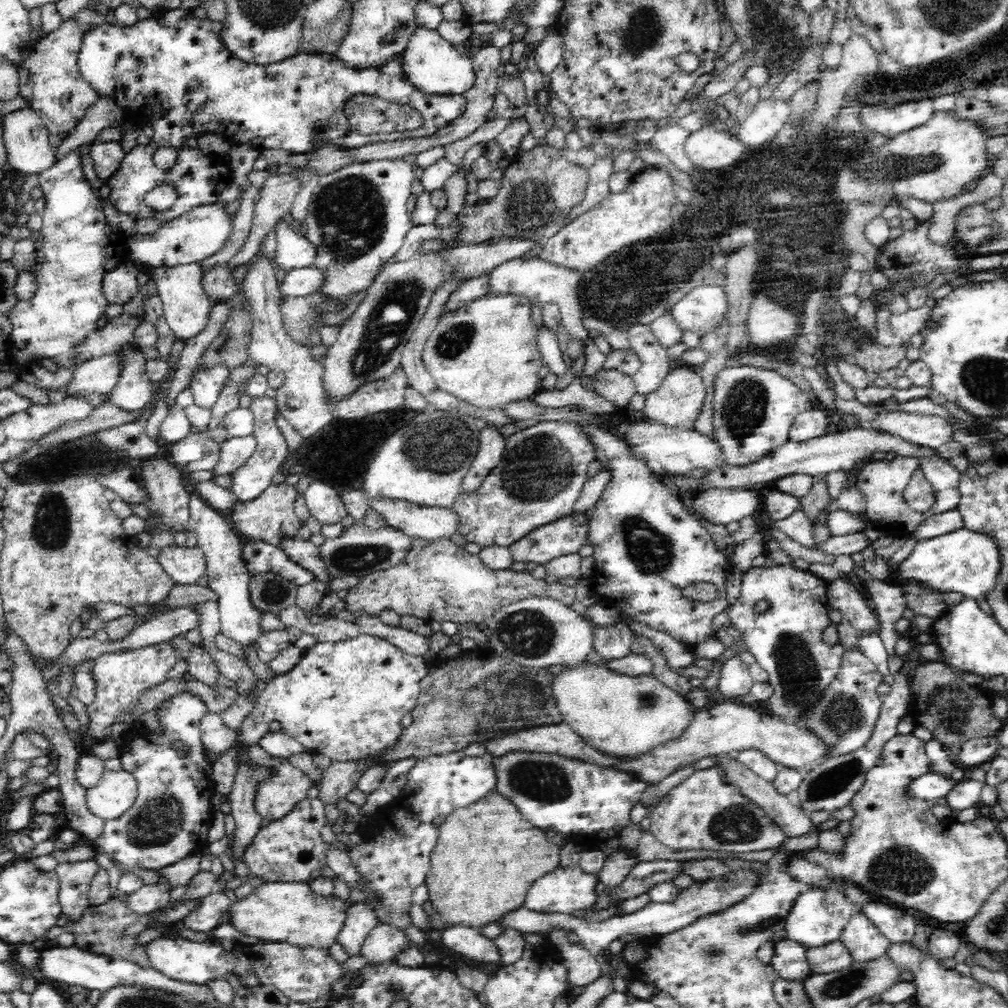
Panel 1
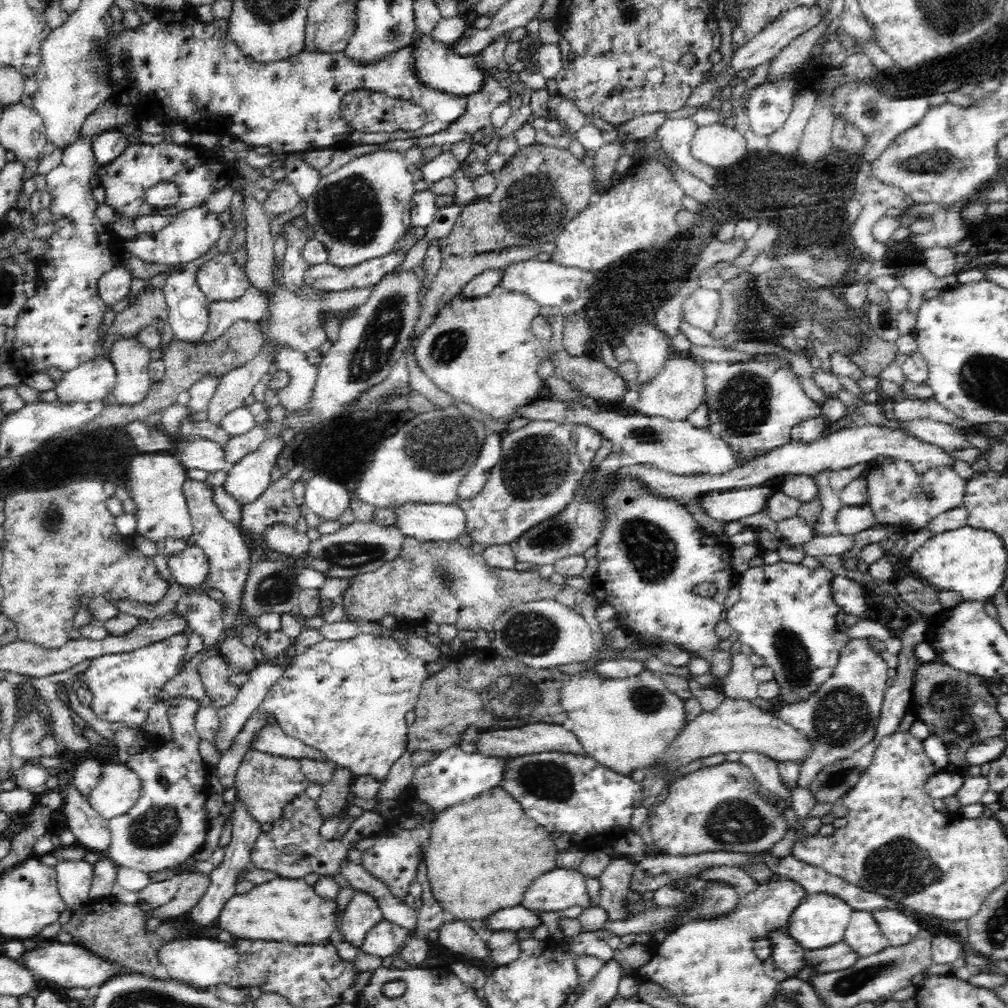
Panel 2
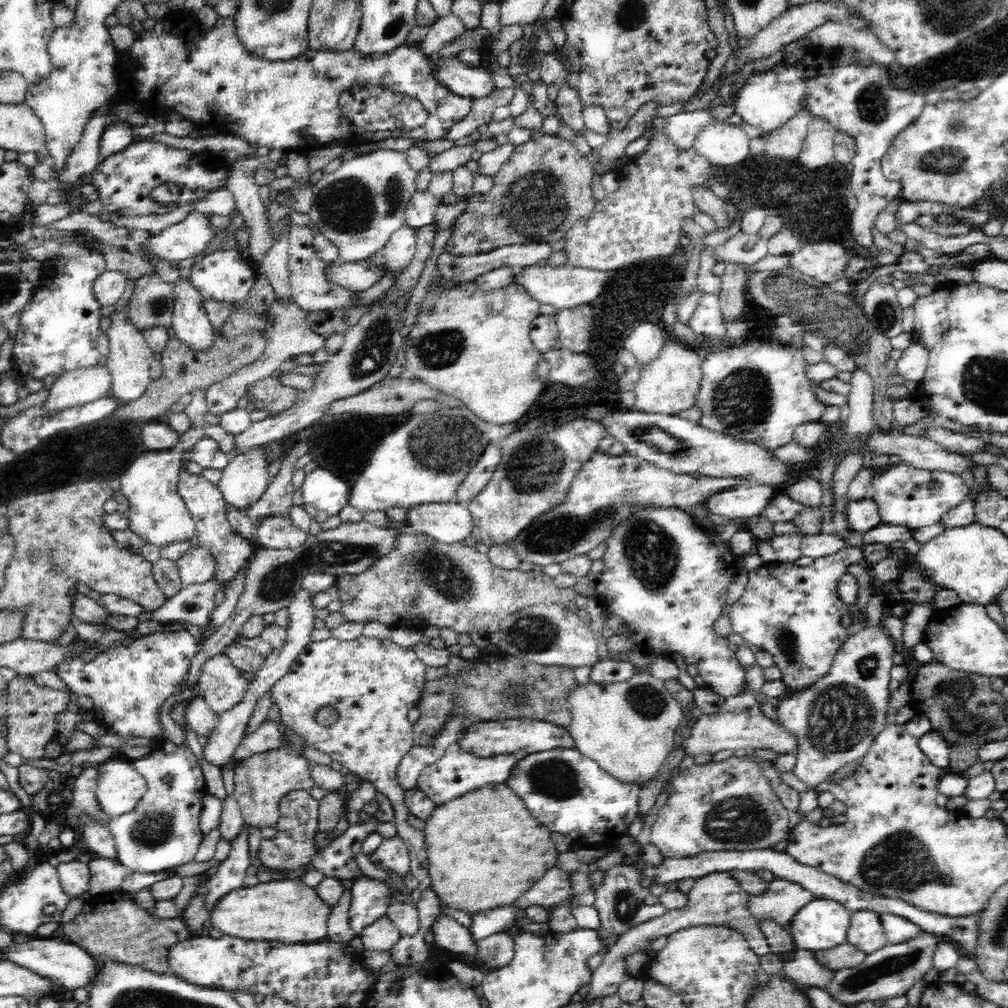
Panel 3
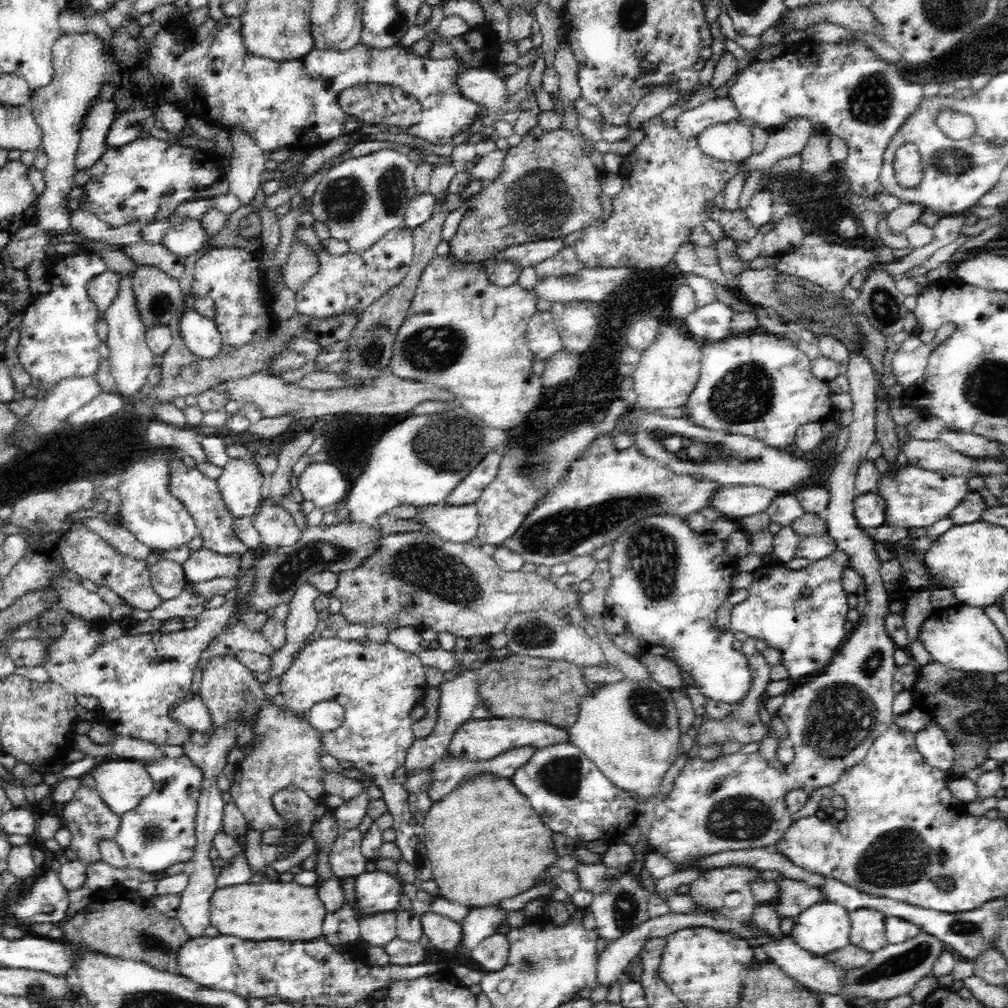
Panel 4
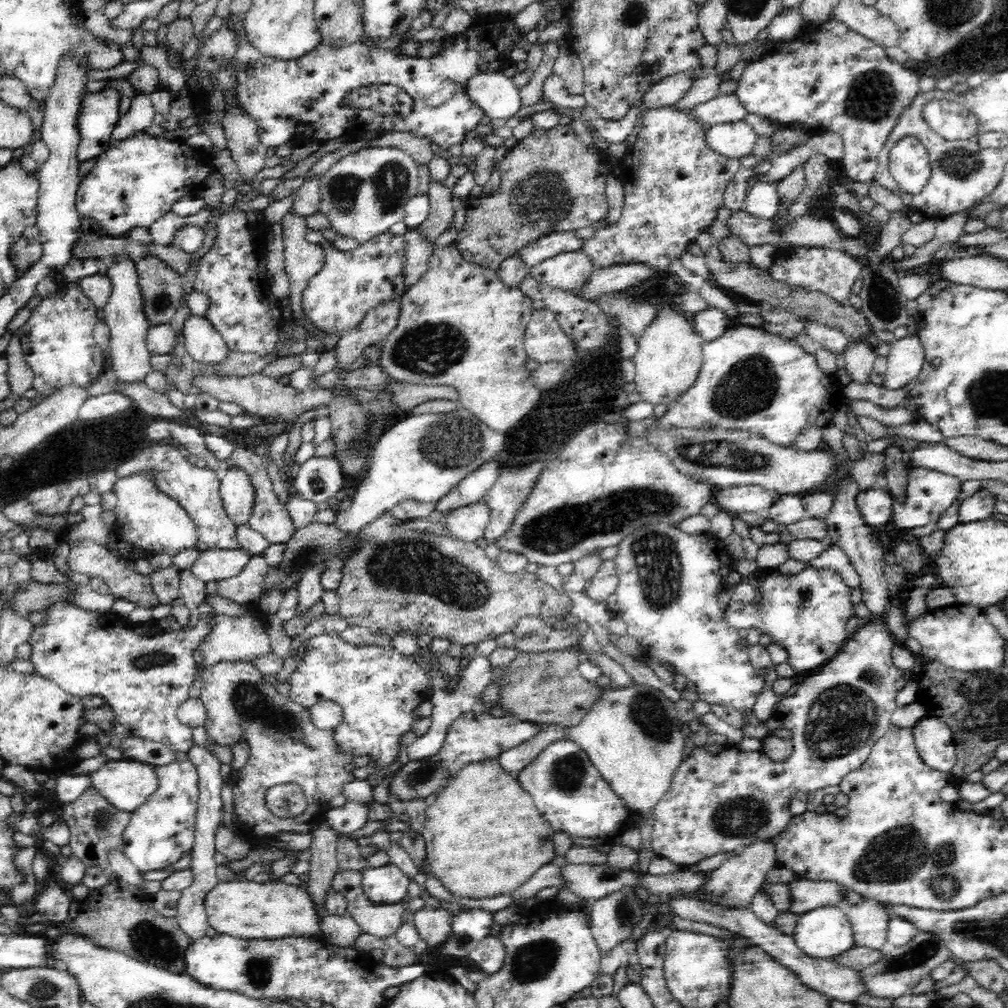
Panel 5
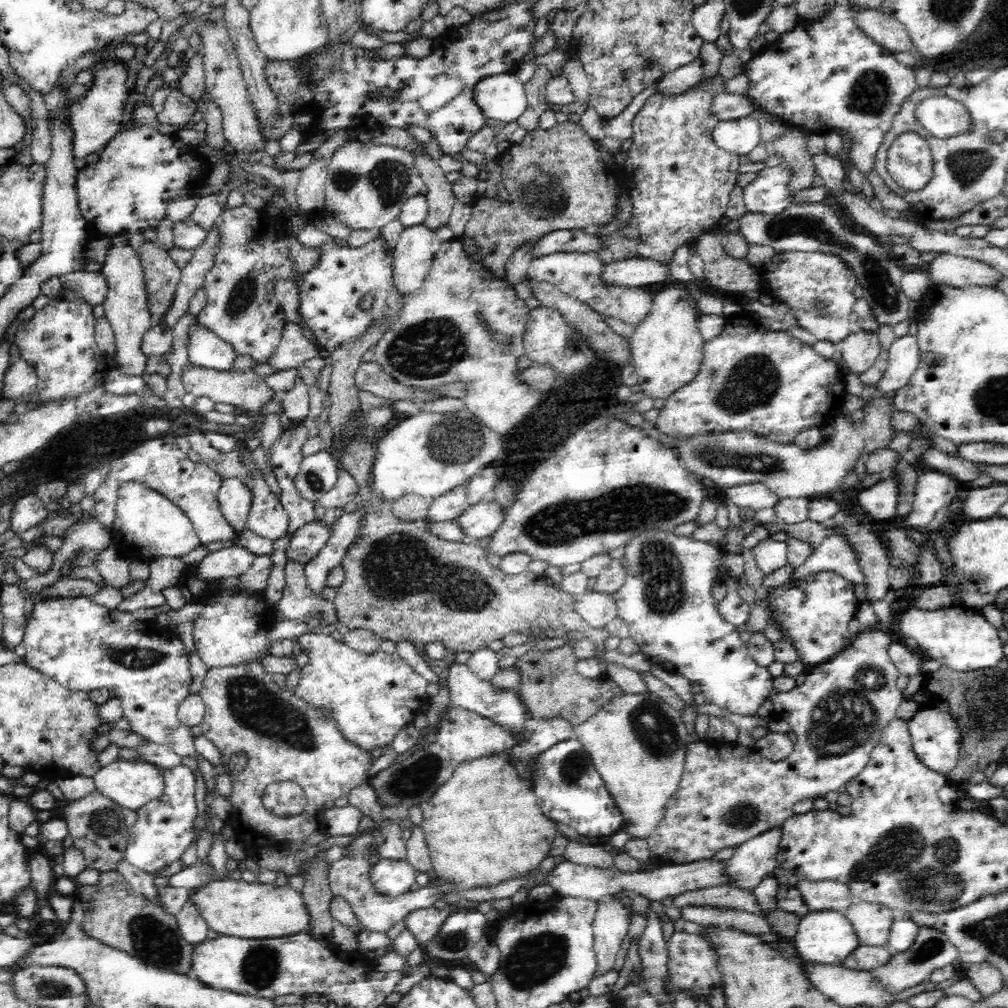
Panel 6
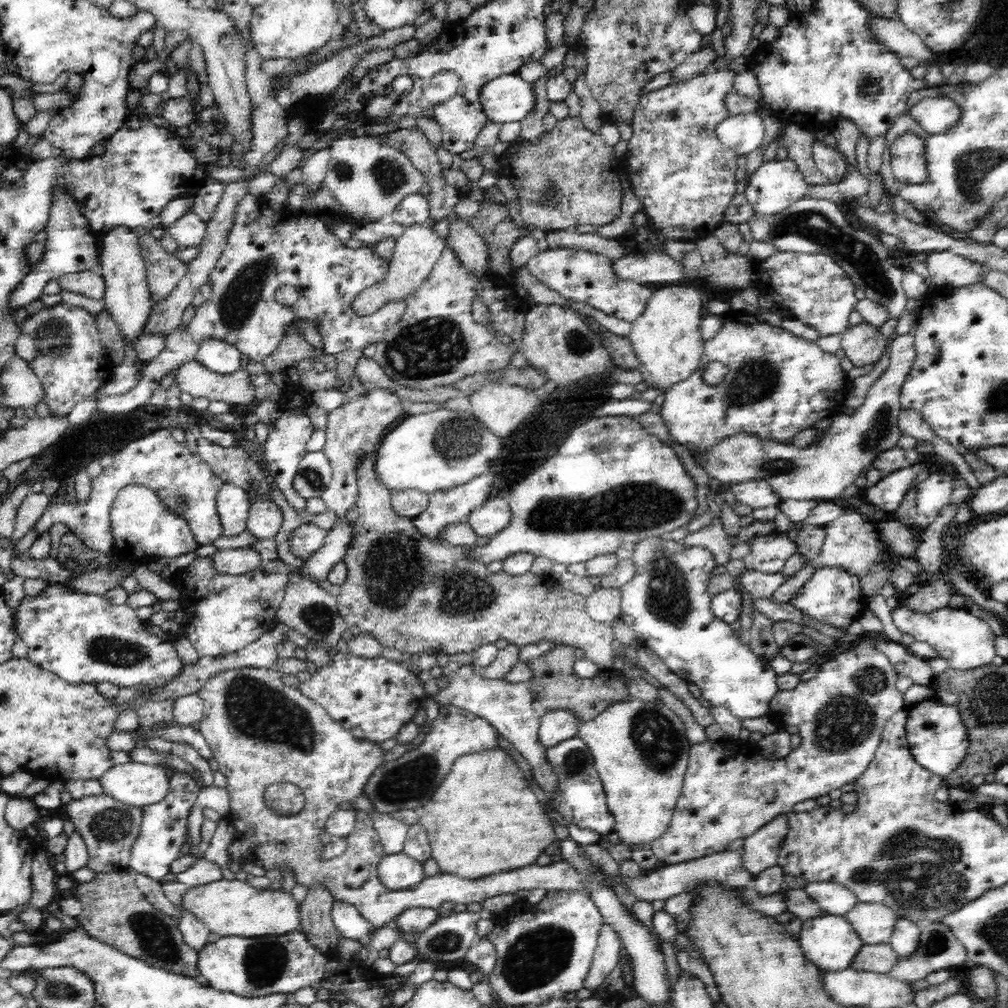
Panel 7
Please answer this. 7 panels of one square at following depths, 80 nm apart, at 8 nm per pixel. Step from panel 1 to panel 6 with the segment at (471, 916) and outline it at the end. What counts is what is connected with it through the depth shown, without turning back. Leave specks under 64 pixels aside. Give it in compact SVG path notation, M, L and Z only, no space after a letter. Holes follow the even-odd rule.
M500 754L464 761L440 789L421 805L421 827L426 833L433 868L445 884L456 890L496 888L508 880L528 876L549 855L552 841L559 834L552 820L544 818L542 810L532 798L532 790L522 782L518 771L509 764L507 756Z

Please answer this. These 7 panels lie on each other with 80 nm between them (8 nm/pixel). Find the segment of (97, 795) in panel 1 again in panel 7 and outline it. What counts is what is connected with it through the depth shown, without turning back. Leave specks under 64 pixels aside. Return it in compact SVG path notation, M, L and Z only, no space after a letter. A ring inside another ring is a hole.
M129 761L114 765L98 780L104 793L124 805L144 806L160 803L169 794L170 770L164 766Z

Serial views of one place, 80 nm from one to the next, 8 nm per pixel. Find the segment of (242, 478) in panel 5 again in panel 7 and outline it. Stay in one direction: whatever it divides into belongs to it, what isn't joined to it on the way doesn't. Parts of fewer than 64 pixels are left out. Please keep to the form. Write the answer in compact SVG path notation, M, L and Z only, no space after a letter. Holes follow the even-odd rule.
M224 482L217 492L216 506L224 537L238 536L246 531L251 498L243 487Z

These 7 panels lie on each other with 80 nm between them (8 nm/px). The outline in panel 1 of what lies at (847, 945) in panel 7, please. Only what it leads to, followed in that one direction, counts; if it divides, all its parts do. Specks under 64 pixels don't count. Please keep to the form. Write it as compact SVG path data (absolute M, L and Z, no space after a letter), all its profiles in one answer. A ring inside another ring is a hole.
M803 887L796 896L783 927L788 933L787 939L798 942L805 949L824 946L841 938L846 923L854 913L858 913L858 907L852 904L842 890L836 890L835 887Z

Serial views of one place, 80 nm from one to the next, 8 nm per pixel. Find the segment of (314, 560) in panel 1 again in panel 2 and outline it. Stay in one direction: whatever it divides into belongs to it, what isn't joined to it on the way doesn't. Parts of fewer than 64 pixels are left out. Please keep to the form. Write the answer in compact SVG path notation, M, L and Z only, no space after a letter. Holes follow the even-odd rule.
M284 523L266 528L262 533L262 538L264 544L267 544L271 550L282 552L296 559L307 555L311 543L306 533L298 532L295 527Z

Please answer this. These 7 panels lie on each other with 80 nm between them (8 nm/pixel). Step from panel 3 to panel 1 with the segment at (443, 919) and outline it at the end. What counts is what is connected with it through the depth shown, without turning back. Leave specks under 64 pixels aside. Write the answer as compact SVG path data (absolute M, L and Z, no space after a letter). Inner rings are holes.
M464 925L446 926L440 942L450 950L472 960L488 963L500 960L500 953L494 940L483 936L478 928L473 929Z

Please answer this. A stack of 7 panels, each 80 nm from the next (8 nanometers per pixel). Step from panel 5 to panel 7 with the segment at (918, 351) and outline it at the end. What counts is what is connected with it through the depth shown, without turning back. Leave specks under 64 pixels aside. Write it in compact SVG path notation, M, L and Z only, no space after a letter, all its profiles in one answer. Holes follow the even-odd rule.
M913 332L898 335L890 344L889 366L880 373L880 377L872 384L867 392L866 398L861 406L858 406L854 414L838 413L832 417L831 425L821 432L816 445L800 448L792 443L779 443L770 439L762 439L740 432L740 434L728 435L726 438L718 440L713 446L704 452L690 451L698 466L703 468L709 478L716 478L726 484L740 484L748 481L764 479L770 483L774 492L786 500L808 500L809 502L832 501L840 497L841 491L848 488L864 468L871 468L874 460L885 450L895 447L902 436L902 431L898 427L898 416L902 407L900 406L900 390L903 382L911 371L912 361L916 356Z

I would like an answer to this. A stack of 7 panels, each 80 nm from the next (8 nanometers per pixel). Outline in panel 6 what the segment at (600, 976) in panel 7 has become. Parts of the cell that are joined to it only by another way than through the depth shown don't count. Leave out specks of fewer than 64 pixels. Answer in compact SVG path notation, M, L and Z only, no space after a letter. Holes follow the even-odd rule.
M612 896L610 902L597 902L592 924L595 935L593 947L598 962L595 976L602 976L614 968L616 953L628 934L631 916L632 908L622 905L616 897Z

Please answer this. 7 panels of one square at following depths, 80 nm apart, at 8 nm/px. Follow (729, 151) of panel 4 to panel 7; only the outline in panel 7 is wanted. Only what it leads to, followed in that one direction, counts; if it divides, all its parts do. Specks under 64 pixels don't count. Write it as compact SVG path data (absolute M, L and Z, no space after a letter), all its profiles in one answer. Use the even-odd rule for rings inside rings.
M760 109L754 110L746 114L737 114L736 116L729 116L725 118L716 126L715 133L718 140L725 146L726 150L734 151L738 156L742 154L750 154L756 148L761 148L763 145L762 138L766 129L764 128L764 119L762 119Z

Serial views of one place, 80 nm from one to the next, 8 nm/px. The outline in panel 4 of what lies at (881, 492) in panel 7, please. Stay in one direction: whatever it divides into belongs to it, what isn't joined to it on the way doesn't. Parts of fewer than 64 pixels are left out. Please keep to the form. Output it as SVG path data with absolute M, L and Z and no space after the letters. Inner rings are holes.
M876 491L855 496L853 518L860 528L870 532L886 524L883 500L877 496Z

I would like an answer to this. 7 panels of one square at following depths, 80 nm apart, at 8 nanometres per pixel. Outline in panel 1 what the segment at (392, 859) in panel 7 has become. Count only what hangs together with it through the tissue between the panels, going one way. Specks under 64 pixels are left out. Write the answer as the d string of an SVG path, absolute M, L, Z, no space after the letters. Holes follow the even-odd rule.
M364 901L350 903L337 942L343 946L350 957L359 955L368 934L371 934L378 923L376 911L372 909L372 905L364 905Z

